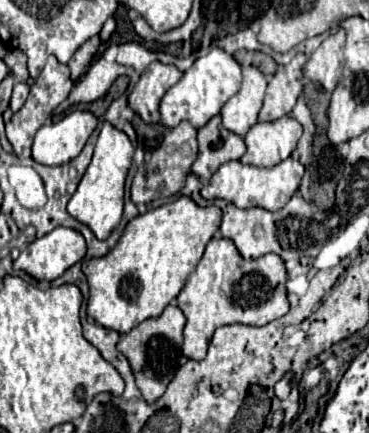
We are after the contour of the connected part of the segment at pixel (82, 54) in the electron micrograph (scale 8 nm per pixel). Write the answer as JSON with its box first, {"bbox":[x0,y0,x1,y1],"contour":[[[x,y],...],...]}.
{"bbox":[69,35,101,82],"contour":[[[99,35],[93,36],[93,38],[89,38],[75,54],[73,54],[73,58],[69,60],[69,70],[71,70],[71,80],[75,82],[79,76],[81,76],[81,72],[89,66],[89,62],[93,60],[93,56],[97,55],[99,44],[101,44],[101,40],[99,40]]]}

